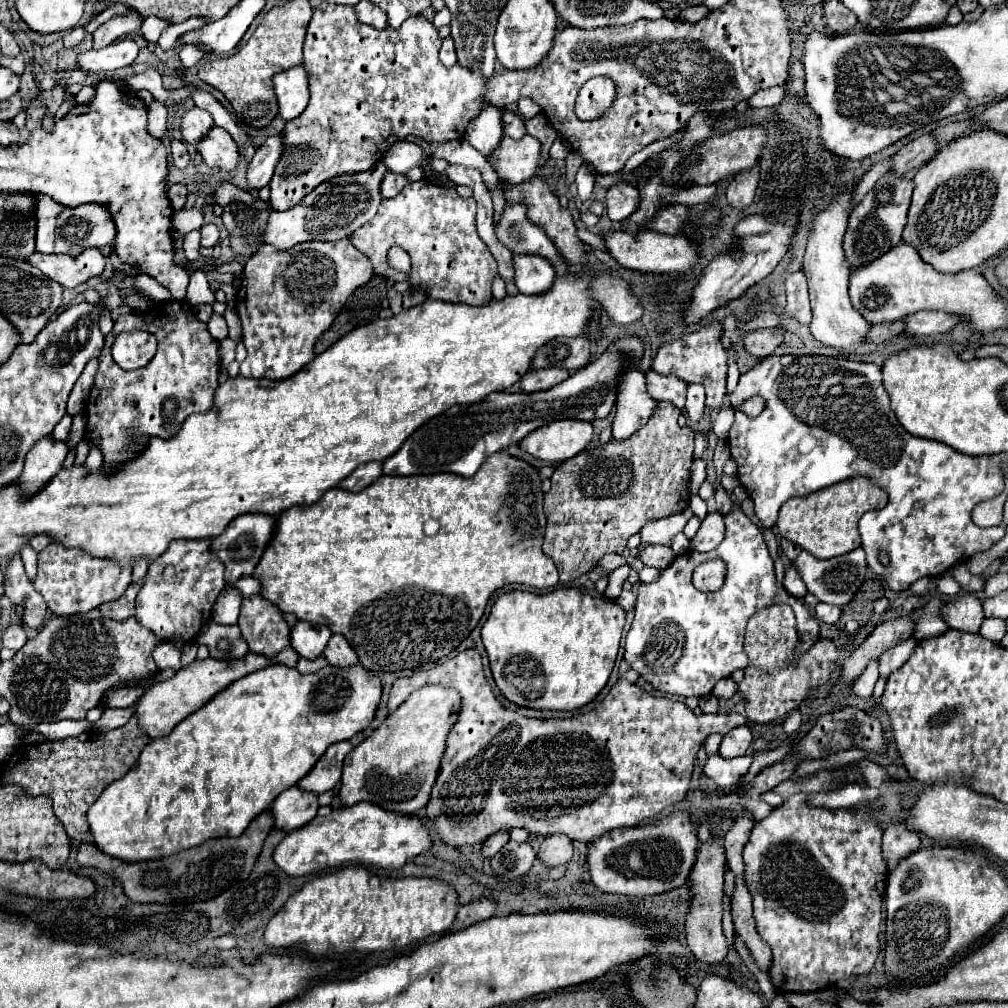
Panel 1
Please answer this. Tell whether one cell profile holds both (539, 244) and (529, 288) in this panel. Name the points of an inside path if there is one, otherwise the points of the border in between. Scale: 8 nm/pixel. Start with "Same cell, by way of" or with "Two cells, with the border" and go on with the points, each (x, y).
Two cells, with the border (512, 253), (532, 253), (535, 255), (540, 255), (541, 257), (546, 257), (553, 264), (553, 267), (556, 271), (556, 275)

